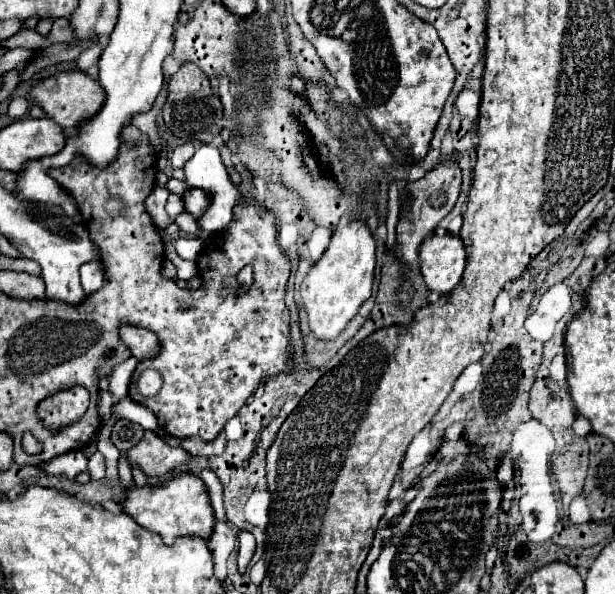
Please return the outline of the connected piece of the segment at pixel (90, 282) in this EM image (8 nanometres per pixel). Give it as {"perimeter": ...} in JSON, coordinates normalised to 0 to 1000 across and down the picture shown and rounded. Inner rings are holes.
{"perimeter":[[[141,441],[132,451],[132,478],[138,495],[151,495],[167,481],[167,448],[161,441]]]}

